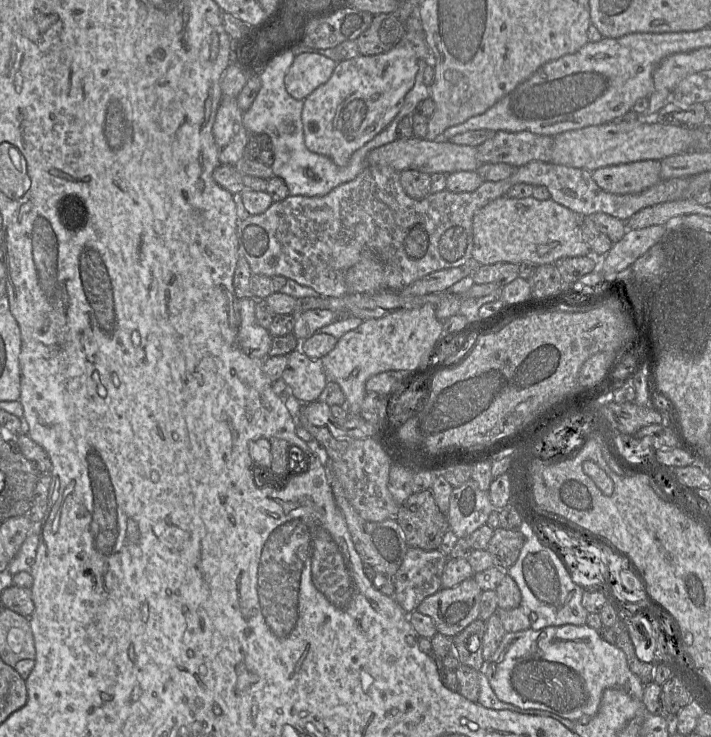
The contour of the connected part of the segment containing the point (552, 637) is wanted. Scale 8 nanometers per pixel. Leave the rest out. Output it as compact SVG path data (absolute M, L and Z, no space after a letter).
M587 624L506 632L492 657L484 661L481 671L487 676L491 688L501 701L522 709L547 710L572 721L593 717L607 688L624 690L633 698L642 700L645 687L630 670L625 653L616 645L605 641L598 631Z

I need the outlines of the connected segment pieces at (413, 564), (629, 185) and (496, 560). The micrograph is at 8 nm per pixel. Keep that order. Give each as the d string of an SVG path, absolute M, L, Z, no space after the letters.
M408 549L402 564L393 576L393 598L405 612L416 611L425 598L442 588L441 578L447 561L448 557L439 549Z
M643 160L596 169L592 178L596 184L613 194L642 192L661 180L661 162Z
M496 528L488 544L494 566L509 569L518 559L524 544L524 536L519 530Z

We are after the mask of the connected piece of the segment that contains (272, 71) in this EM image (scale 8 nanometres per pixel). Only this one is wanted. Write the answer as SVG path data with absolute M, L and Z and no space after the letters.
M295 48L276 57L259 75L261 88L249 110L243 114L243 123L249 133L267 134L273 144L272 151L275 160L271 168L275 176L282 178L291 196L325 196L335 187L355 179L366 167L367 156L370 151L393 142L398 138L396 130L399 122L417 111L420 102L430 98L430 88L423 82L423 73L427 64L423 59L418 59L419 70L415 77L412 89L405 95L403 105L391 123L377 134L372 140L358 149L351 156L344 167L337 166L332 159L311 152L305 145L302 110L304 101L294 99L286 90L284 78L292 65Z

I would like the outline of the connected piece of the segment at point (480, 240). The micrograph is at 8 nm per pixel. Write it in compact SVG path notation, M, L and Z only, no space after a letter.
M504 196L478 210L473 217L472 258L480 265L527 262L540 266L554 264L560 258L589 254L589 246L580 237L580 216L552 199Z

